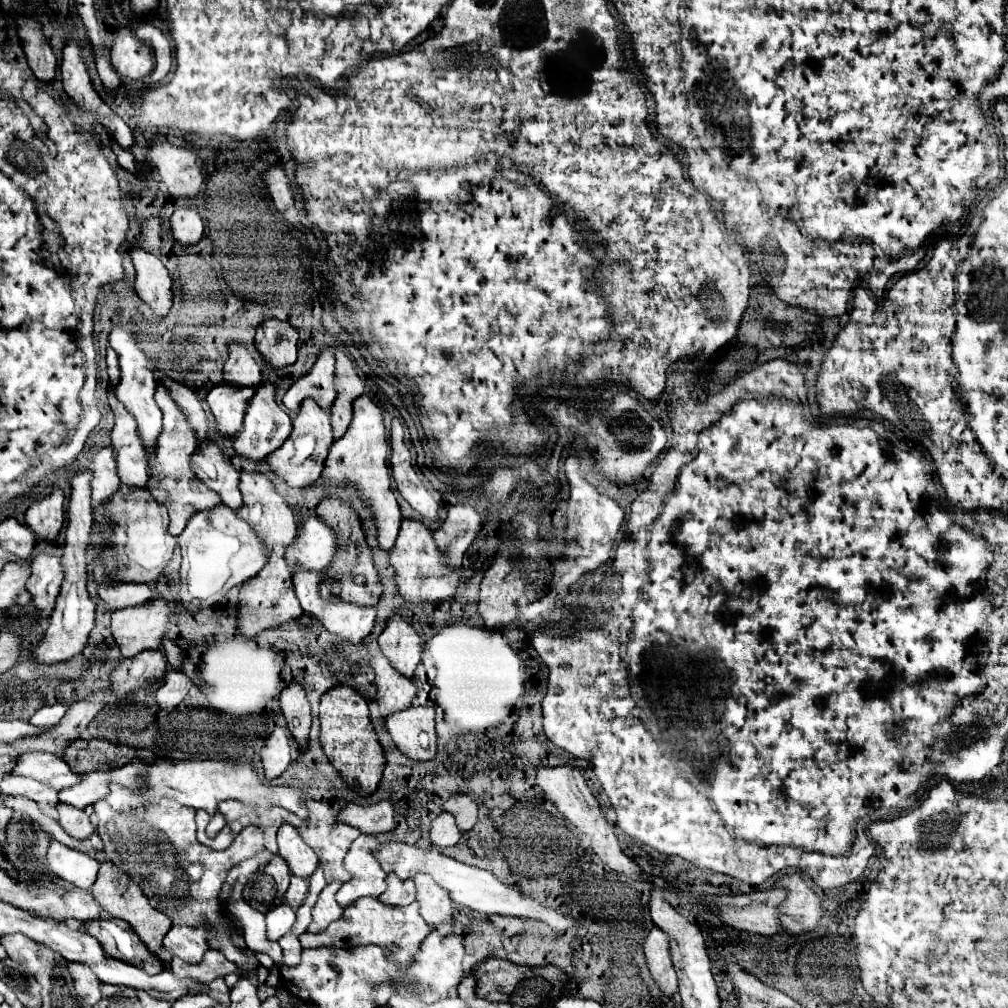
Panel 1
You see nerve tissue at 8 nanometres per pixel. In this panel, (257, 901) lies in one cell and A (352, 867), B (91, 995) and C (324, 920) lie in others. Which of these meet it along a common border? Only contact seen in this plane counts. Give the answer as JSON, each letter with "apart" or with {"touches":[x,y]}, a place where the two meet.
{"A":"apart","B":"apart","C":"apart"}

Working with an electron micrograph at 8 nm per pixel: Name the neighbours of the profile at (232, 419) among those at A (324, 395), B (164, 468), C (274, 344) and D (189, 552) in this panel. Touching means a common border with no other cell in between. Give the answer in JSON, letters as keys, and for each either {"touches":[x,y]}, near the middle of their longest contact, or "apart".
{"A":"apart","B":"apart","C":"apart","D":"apart"}

